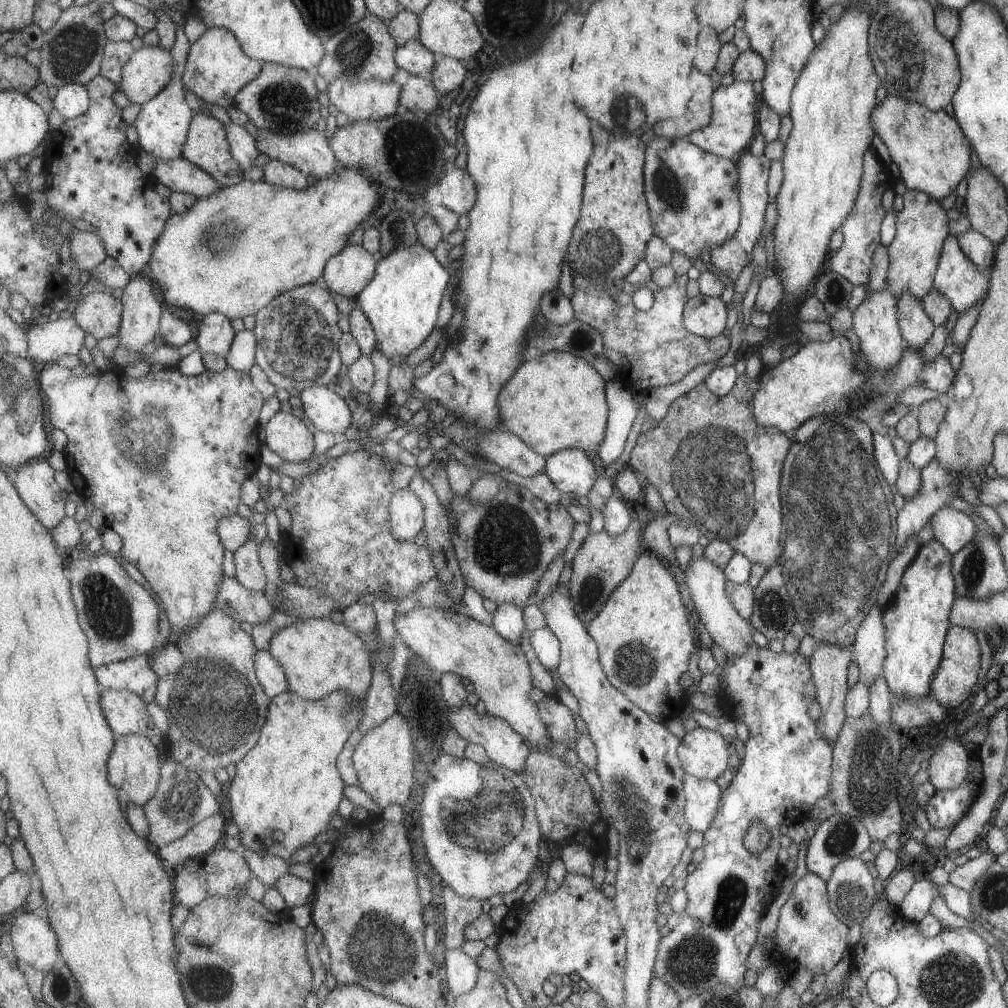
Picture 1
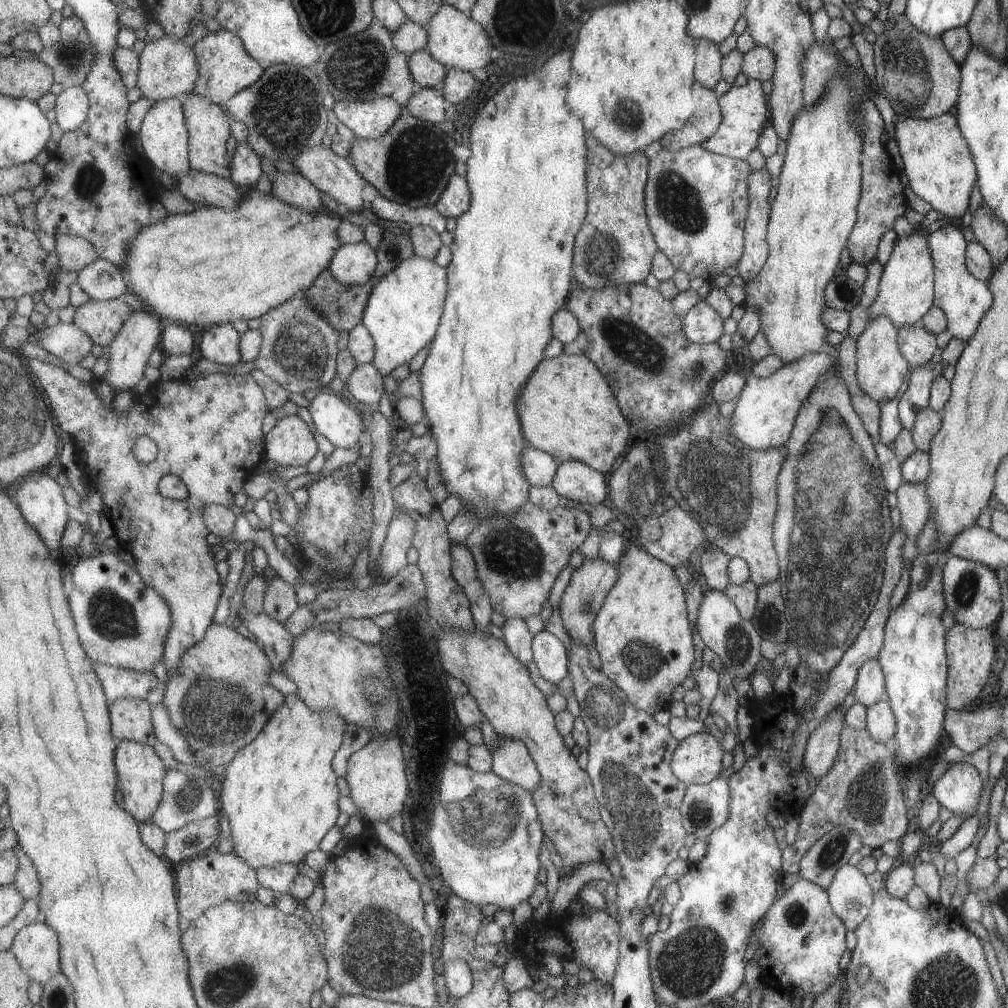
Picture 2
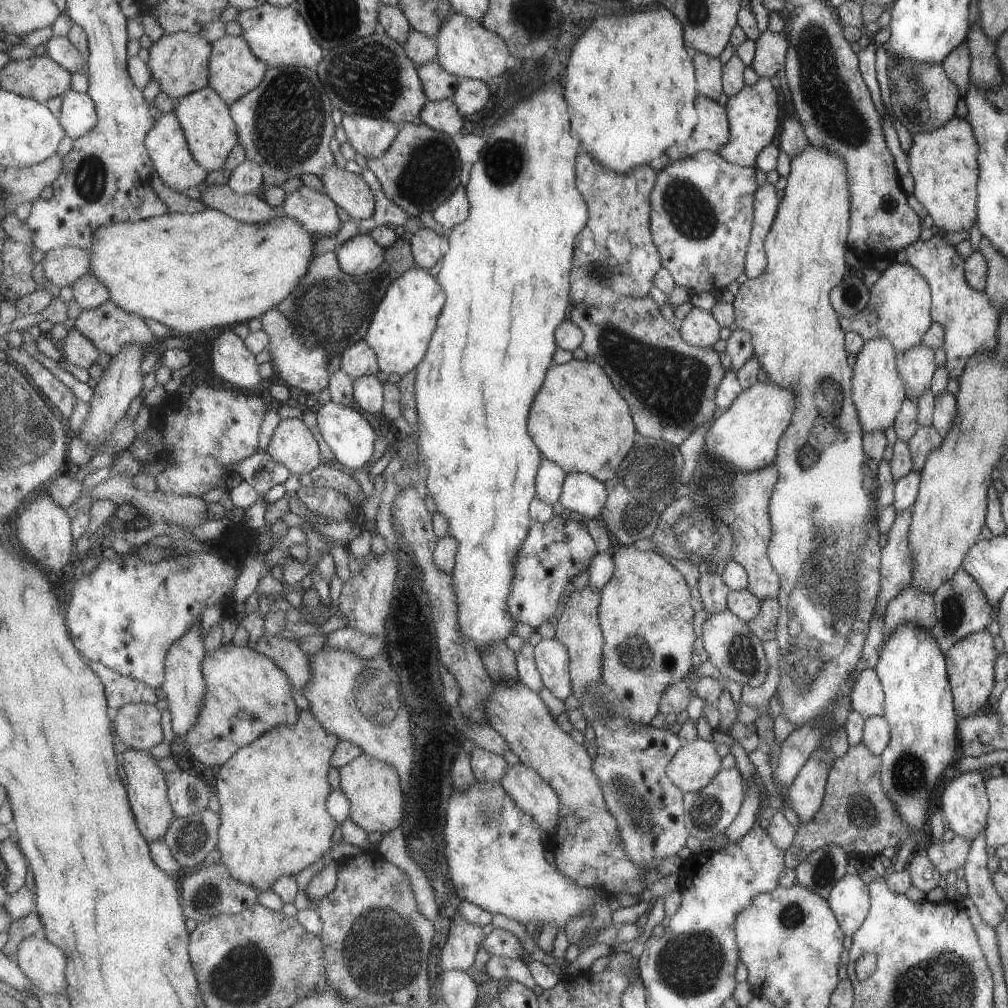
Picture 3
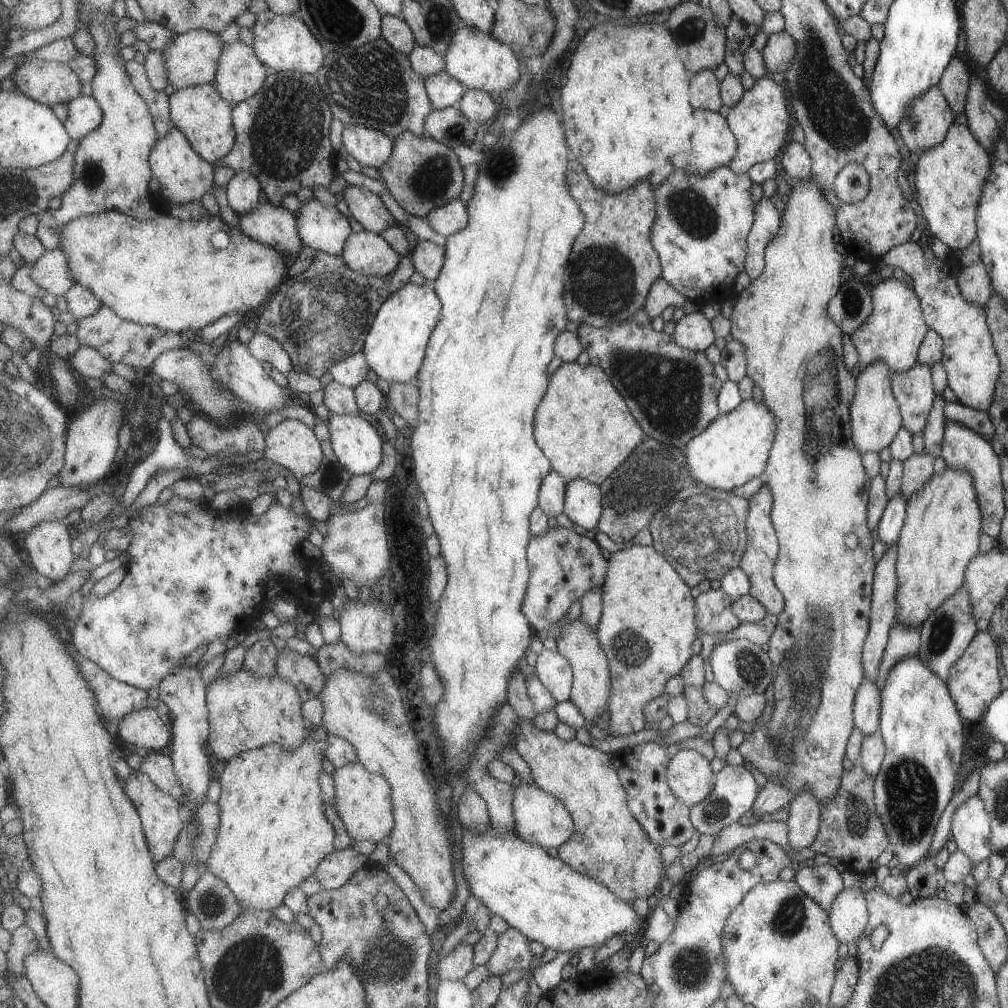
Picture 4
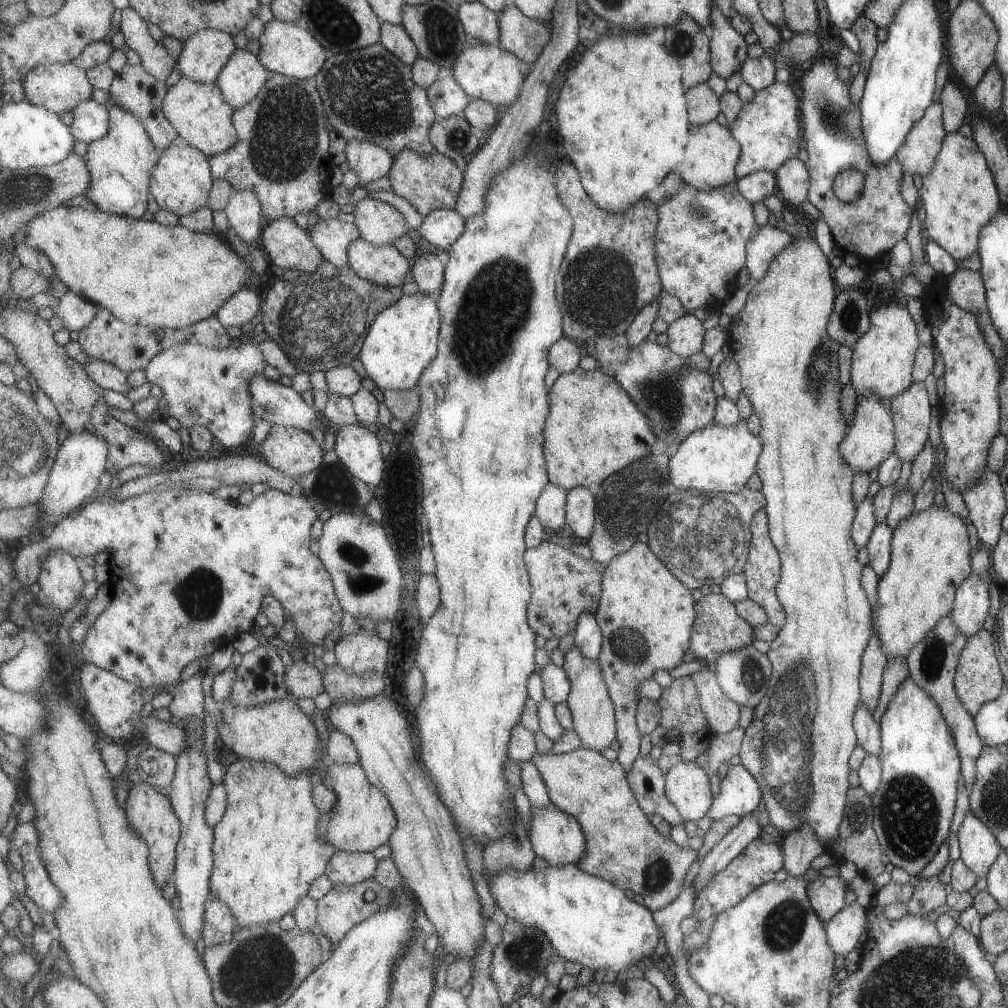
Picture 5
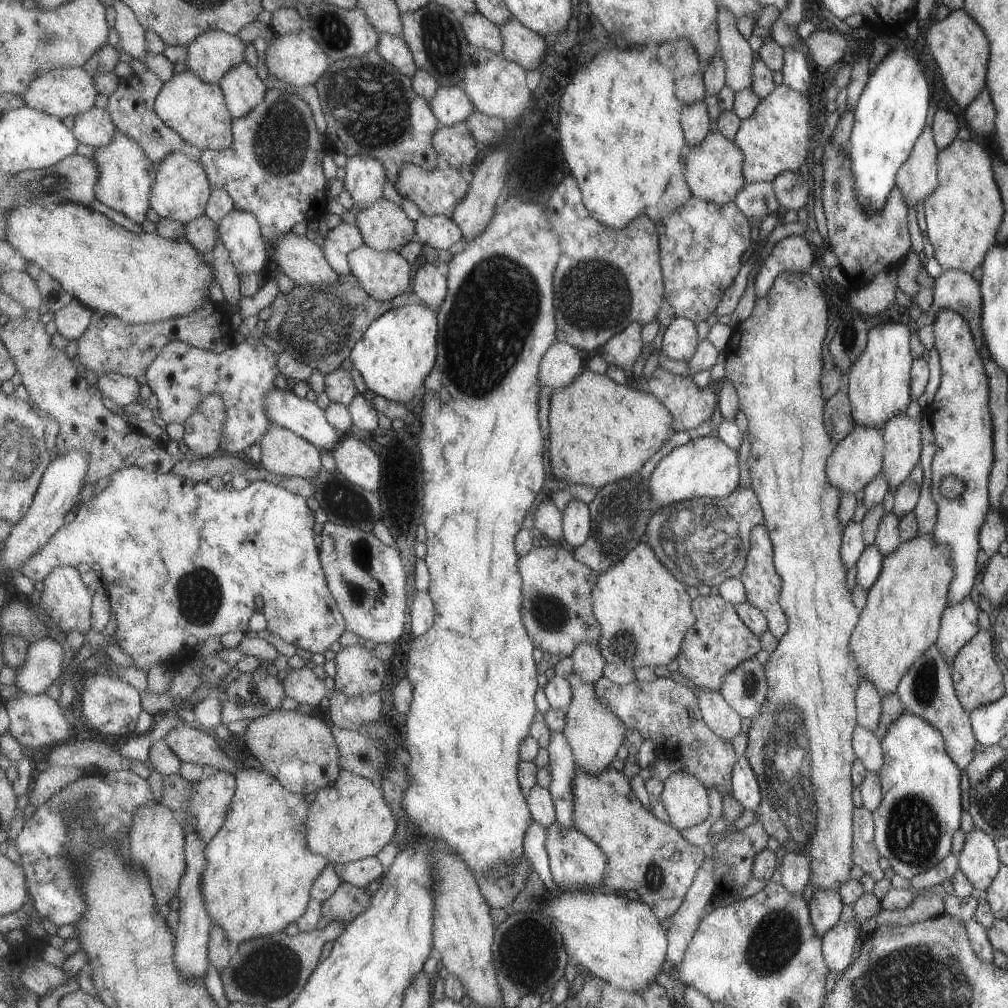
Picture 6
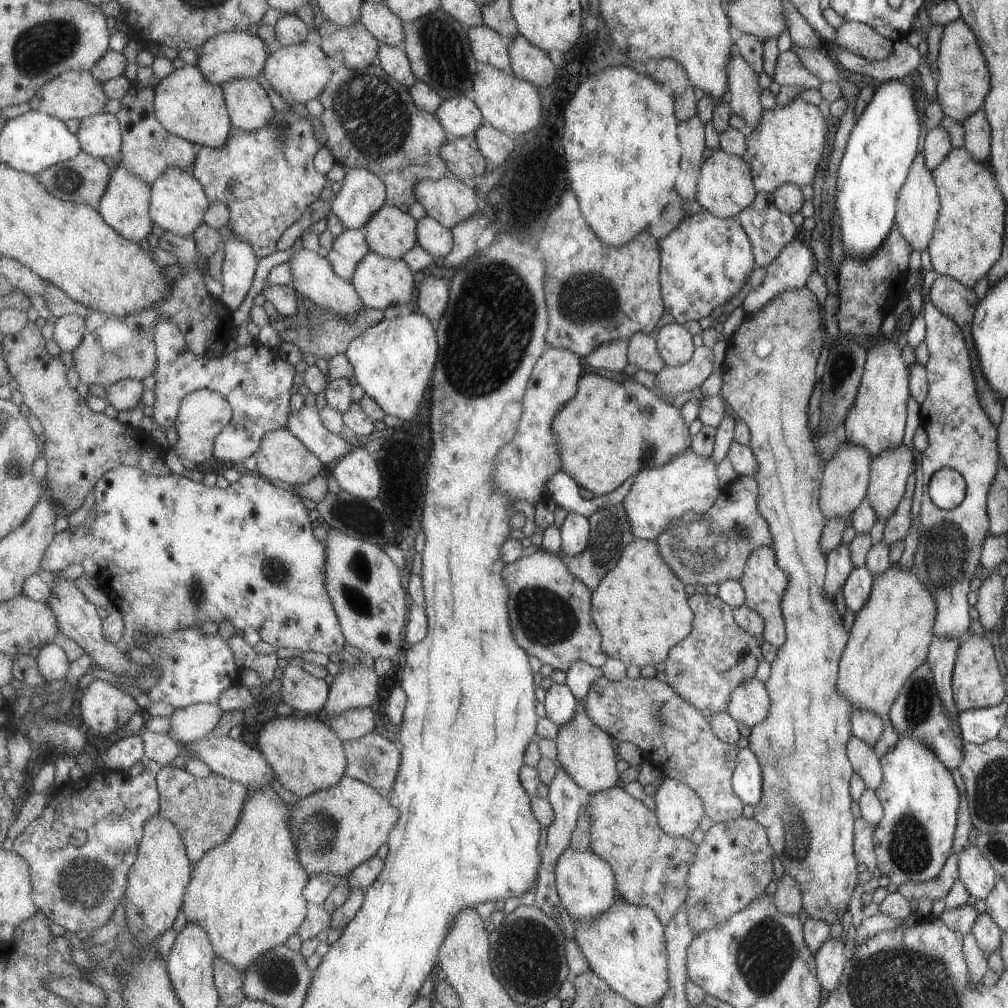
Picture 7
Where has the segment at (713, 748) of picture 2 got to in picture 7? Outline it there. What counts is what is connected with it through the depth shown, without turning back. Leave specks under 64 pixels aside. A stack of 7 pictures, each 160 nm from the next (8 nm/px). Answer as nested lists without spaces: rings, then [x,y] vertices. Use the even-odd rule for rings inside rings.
[[[663,779],[653,798],[658,824],[671,836],[689,836],[705,817],[702,798],[681,781]]]

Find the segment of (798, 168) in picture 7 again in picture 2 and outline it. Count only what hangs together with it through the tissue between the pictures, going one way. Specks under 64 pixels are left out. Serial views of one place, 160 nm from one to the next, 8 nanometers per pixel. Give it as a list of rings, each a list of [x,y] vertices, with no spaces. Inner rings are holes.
[[[748,79],[744,86],[730,86],[718,97],[718,107],[722,111],[722,122],[713,135],[708,136],[699,146],[710,153],[745,160],[747,154],[758,144],[763,122],[767,120],[767,107],[761,92],[761,81]]]

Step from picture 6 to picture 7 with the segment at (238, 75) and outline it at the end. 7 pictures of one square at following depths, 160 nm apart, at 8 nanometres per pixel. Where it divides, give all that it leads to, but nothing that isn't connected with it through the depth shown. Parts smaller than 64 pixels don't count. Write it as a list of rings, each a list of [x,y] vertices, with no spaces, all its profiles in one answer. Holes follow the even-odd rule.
[[[236,78],[223,83],[222,87],[233,128],[255,132],[275,118],[271,98],[256,79]]]

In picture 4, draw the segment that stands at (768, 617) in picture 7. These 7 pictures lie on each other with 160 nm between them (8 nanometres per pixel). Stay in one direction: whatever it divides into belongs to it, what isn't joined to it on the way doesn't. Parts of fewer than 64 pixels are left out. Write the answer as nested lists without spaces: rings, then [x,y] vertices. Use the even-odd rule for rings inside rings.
[[[763,482],[761,487],[748,500],[750,506],[747,507],[745,518],[746,548],[741,554],[739,566],[750,578],[750,590],[748,593],[763,605],[767,614],[777,616],[785,606],[785,601],[773,579],[774,564],[778,556],[778,537],[770,519],[770,510],[773,506],[771,488],[768,487],[767,483]]]

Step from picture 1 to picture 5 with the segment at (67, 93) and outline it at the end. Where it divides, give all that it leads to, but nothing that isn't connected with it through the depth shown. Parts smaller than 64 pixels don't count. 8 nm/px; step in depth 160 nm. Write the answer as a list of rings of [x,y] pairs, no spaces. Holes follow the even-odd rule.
[[[97,100],[83,101],[74,108],[75,120],[70,125],[76,140],[90,143],[106,135],[110,127],[110,112],[106,103],[100,104]]]

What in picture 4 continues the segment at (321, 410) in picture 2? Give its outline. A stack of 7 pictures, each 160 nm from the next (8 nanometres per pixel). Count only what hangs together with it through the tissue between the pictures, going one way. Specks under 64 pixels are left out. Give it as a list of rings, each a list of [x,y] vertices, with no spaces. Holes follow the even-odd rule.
[[[329,414],[332,445],[342,465],[351,474],[375,472],[383,460],[385,441],[363,416]]]

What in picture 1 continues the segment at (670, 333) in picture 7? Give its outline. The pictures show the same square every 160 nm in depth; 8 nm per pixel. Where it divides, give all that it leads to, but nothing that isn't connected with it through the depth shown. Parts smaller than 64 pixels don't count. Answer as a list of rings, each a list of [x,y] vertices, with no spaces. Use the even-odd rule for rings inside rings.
[[[697,293],[683,307],[683,320],[687,331],[694,335],[711,338],[725,328],[725,304],[720,297]]]

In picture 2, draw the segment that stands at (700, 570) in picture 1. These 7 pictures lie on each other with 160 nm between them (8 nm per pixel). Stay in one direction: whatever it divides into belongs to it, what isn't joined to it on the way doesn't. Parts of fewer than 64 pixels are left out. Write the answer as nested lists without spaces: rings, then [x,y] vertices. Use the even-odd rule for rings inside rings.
[[[707,589],[702,595],[697,610],[696,630],[704,642],[717,656],[719,656],[723,668],[733,679],[745,679],[760,662],[762,656],[759,653],[761,637],[751,621],[745,620],[735,605],[724,591]]]

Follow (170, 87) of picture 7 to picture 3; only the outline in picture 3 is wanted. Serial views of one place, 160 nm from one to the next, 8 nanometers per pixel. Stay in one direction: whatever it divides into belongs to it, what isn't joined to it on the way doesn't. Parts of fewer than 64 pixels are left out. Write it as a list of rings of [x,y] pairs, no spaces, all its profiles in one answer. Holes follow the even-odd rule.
[[[209,85],[183,97],[175,103],[175,109],[179,120],[183,125],[191,152],[195,160],[205,169],[211,172],[223,168],[231,151],[240,141],[238,124],[230,111],[230,104]]]

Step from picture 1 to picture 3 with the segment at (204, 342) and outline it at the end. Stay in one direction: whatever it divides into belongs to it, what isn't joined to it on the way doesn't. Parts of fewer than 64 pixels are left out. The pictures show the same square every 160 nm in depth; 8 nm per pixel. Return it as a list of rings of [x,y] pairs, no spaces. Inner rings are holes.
[[[233,329],[221,333],[211,346],[212,370],[235,388],[253,392],[267,386],[259,376],[259,362],[247,348],[246,340]]]

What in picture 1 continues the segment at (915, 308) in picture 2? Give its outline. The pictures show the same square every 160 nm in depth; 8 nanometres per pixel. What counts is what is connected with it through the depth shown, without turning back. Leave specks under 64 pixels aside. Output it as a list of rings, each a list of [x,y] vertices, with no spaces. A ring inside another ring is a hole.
[[[907,189],[902,195],[903,207],[896,213],[895,234],[888,244],[889,266],[887,288],[896,300],[903,291],[909,291],[919,300],[933,287],[934,272],[941,258],[942,244],[947,236],[947,216],[939,202],[927,193]]]

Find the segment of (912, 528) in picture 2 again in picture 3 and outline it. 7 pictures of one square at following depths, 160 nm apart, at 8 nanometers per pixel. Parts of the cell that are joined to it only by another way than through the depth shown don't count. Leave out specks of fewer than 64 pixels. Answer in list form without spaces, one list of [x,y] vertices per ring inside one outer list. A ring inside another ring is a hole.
[[[912,510],[894,514],[888,539],[882,550],[882,586],[876,600],[876,613],[883,615],[886,604],[912,579],[912,552],[908,545],[908,528]]]

